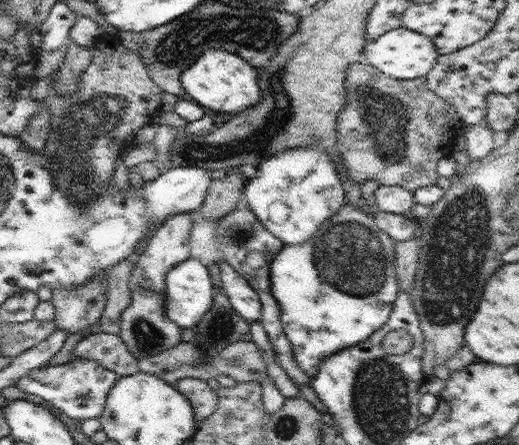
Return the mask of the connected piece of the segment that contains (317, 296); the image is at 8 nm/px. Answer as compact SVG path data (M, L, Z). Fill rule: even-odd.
M347 202L339 207L339 211L329 217L325 223L319 225L317 233L313 233L307 241L295 245L284 244L281 247L281 251L275 255L275 259L271 261L269 280L271 280L271 294L277 300L279 310L281 310L279 318L281 318L283 330L291 343L291 348L294 350L295 361L305 371L307 377L311 378L317 373L317 365L319 365L319 361L323 361L323 358L329 357L329 355L333 355L333 353L337 353L341 349L354 347L357 343L361 343L361 341L373 335L373 332L377 332L389 320L395 300L397 300L400 292L396 276L395 241L383 229L379 228L379 225L375 223L374 217L369 216L369 213L363 211L363 209Z

